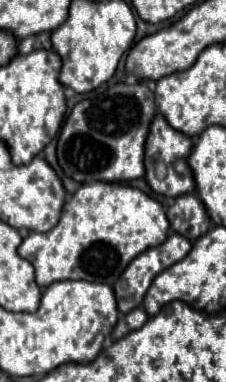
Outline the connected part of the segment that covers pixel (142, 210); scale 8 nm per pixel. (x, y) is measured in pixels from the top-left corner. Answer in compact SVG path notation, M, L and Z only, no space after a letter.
M104 181L86 183L72 195L70 201L66 201L58 225L46 233L30 231L28 237L22 241L18 253L20 257L28 259L34 265L36 283L40 287L48 287L50 283L60 279L84 279L84 281L114 285L116 279L124 273L124 267L128 267L128 263L136 255L164 243L170 227L166 225L166 221L168 219L162 209L162 203L136 187L124 183L104 183Z

